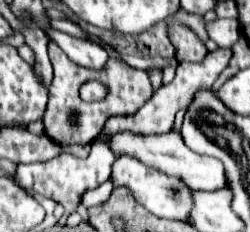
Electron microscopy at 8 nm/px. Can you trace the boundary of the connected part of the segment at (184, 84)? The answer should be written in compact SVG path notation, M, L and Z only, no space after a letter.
M218 48L214 52L210 52L202 62L182 62L176 70L176 78L170 84L164 84L162 88L156 90L156 94L132 116L124 116L124 118L112 118L106 122L104 132L118 132L118 130L132 130L132 132L140 132L140 134L160 134L160 132L168 132L174 124L174 114L180 108L188 108L196 96L196 92L200 90L210 90L214 80L220 76L220 72L228 66L230 60L230 48Z

